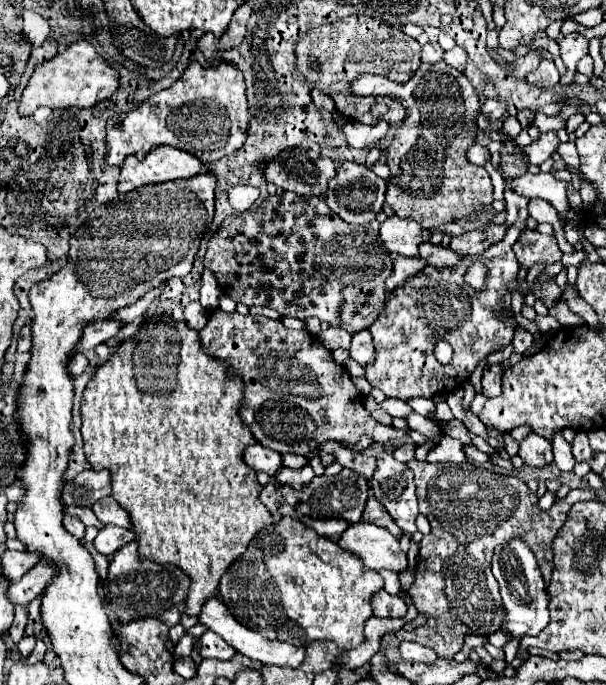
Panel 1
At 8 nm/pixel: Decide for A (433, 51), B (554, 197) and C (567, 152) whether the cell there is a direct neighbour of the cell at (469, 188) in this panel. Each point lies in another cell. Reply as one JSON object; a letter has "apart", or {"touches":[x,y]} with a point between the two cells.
{"A":{"touches":[431,63]},"B":"apart","C":"apart"}

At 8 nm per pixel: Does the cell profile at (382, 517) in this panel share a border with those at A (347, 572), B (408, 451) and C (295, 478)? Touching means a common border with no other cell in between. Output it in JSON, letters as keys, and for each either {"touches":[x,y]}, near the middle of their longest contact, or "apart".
{"A":"apart","B":"apart","C":"apart"}

